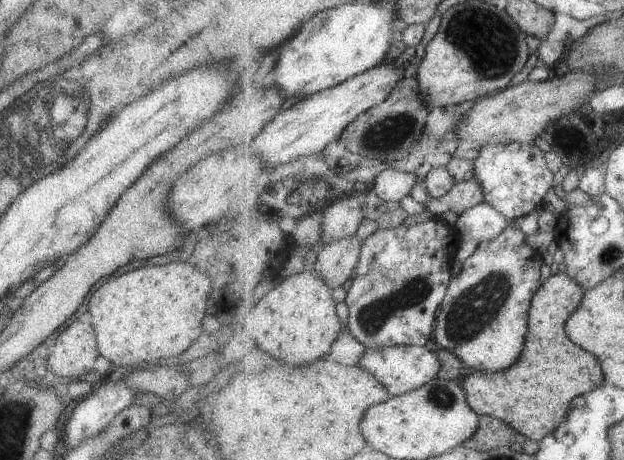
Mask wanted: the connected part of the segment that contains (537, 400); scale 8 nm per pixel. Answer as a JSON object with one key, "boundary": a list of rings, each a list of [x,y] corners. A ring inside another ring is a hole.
{"boundary":[[[567,272],[556,273],[542,283],[529,310],[526,350],[506,372],[471,370],[460,380],[470,406],[480,415],[490,415],[510,423],[527,439],[541,441],[565,420],[573,400],[595,391],[605,382],[600,360],[574,344],[566,330],[569,318],[583,303],[585,290]]]}

